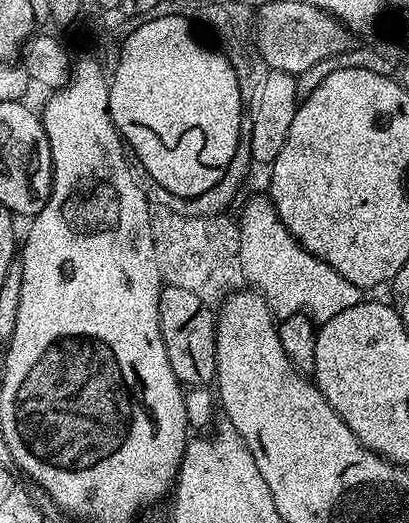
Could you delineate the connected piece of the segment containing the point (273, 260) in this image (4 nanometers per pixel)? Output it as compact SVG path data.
M266 196L255 197L252 201L247 201L243 205L243 210L239 213L239 265L243 268L243 273L252 281L254 288L260 293L267 306L270 307L276 318L282 319L294 313L305 313L312 321L322 323L333 319L345 307L353 307L361 300L361 290L345 275L333 271L329 263L317 259L281 223L279 216L275 214L275 207Z

